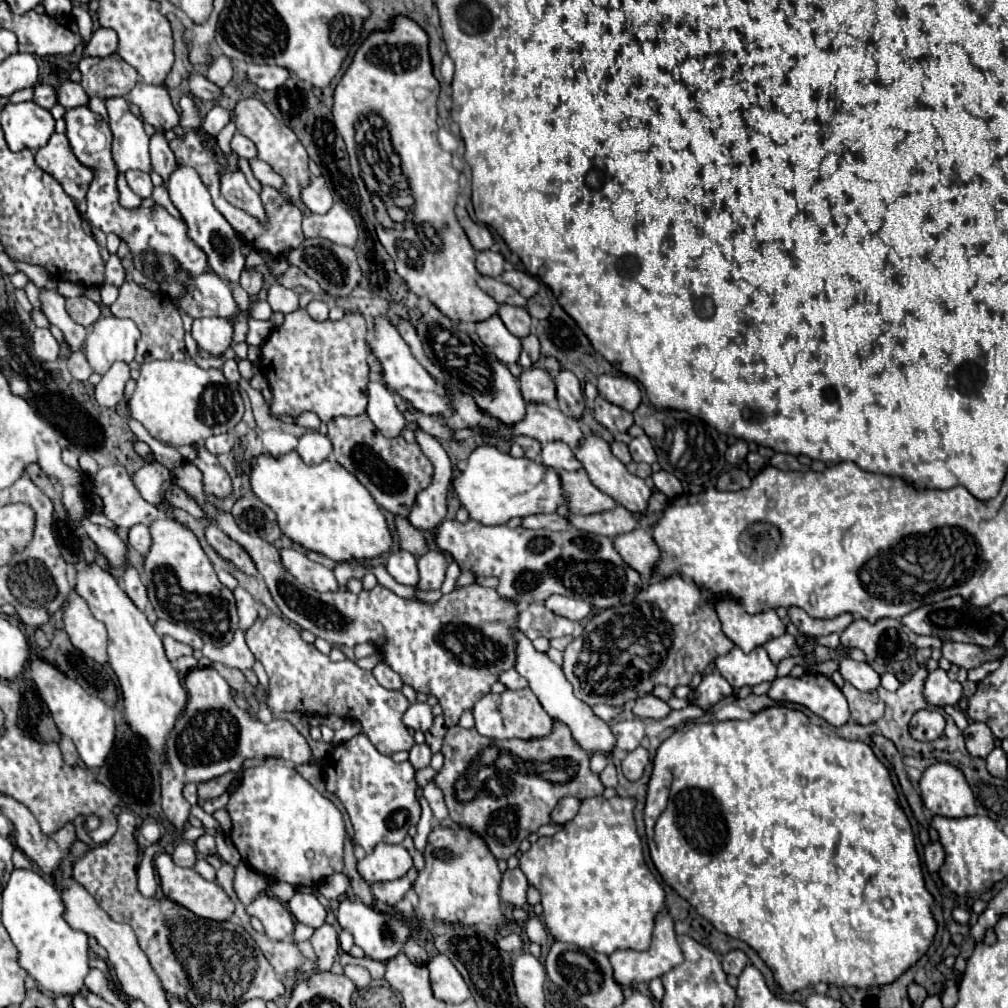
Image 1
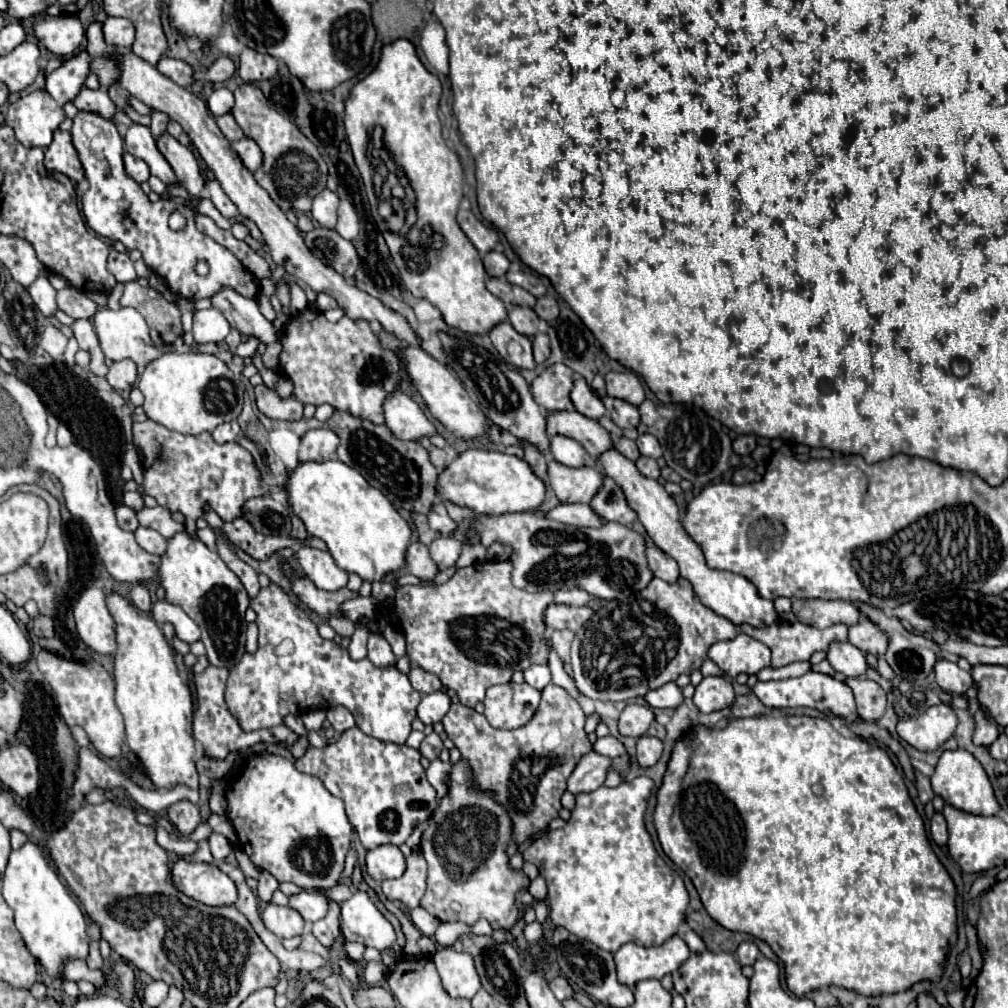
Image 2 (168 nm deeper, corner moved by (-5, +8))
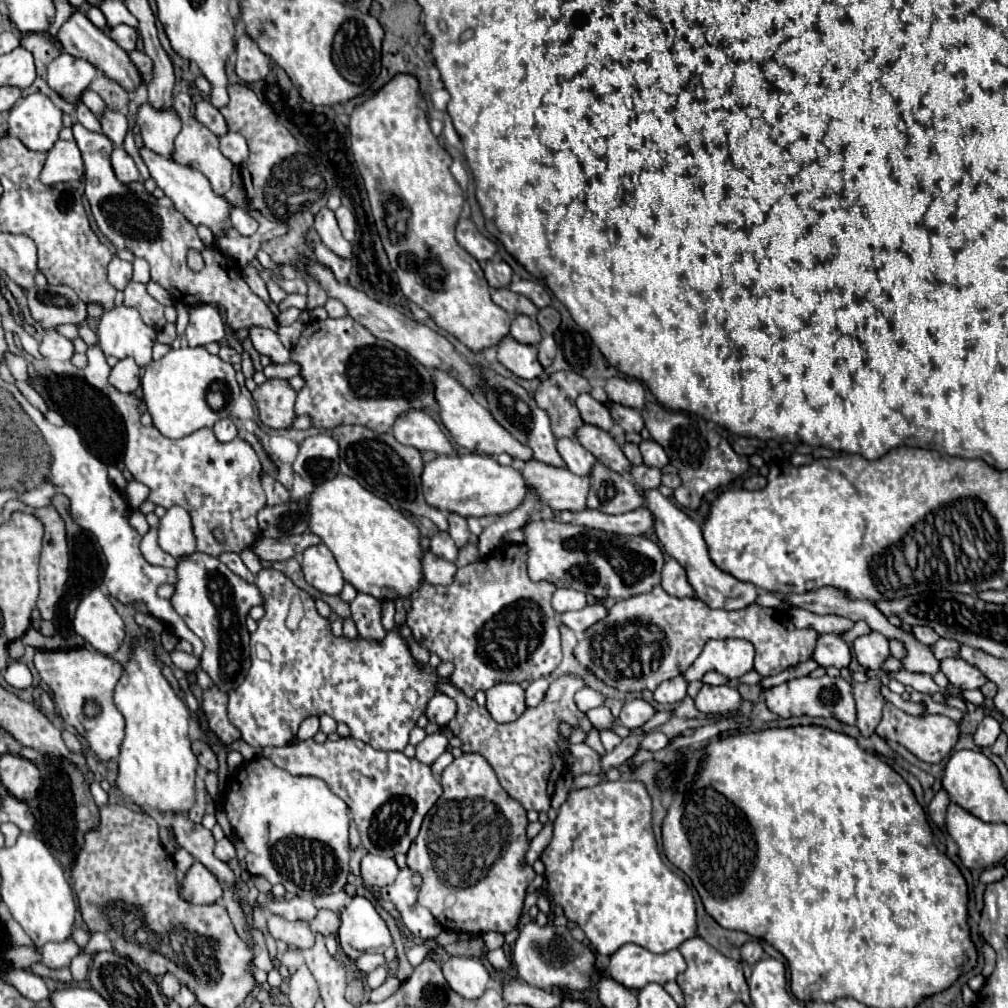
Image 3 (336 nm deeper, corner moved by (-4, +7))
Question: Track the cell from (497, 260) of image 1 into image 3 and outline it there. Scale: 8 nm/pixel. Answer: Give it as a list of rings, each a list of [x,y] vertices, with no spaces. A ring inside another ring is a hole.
[[[487,261],[483,263],[483,271],[485,271],[485,279],[489,283],[489,287],[507,287],[511,283],[511,267],[505,261]]]

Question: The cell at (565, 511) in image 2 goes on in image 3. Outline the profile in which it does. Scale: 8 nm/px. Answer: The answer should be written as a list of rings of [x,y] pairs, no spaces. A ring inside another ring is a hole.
[[[645,505],[621,515],[605,515],[605,513],[597,513],[595,509],[585,509],[583,513],[563,511],[561,521],[585,525],[609,533],[621,533],[621,535],[645,535],[653,531],[653,523],[655,523],[651,509]]]

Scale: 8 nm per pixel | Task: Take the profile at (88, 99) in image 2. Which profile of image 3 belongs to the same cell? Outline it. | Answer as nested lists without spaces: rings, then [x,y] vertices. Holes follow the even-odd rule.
[[[105,111],[105,115],[101,117],[101,127],[103,127],[103,133],[111,139],[111,143],[115,147],[123,145],[127,129],[129,129],[125,115],[121,115],[117,111]]]

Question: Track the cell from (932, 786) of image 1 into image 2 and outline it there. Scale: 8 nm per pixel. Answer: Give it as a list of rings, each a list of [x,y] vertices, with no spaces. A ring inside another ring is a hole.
[[[946,750],[942,758],[936,764],[934,776],[932,776],[932,790],[944,798],[946,804],[970,812],[970,814],[982,814],[982,816],[992,816],[998,812],[998,802],[994,798],[992,784],[982,768],[982,764],[966,750]]]

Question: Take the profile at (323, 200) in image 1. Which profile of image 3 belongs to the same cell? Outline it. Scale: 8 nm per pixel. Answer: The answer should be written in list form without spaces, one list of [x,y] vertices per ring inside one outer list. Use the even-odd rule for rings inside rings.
[[[327,207],[321,209],[321,213],[317,213],[317,217],[315,217],[315,231],[319,233],[323,245],[329,247],[335,255],[339,255],[343,259],[351,257],[351,243],[343,239],[341,229],[339,229],[337,219],[335,219],[335,213],[329,211]]]

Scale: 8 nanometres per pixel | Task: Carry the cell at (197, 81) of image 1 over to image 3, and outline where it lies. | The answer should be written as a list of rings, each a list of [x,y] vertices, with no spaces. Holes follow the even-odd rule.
[[[131,51],[129,53],[129,59],[133,61],[133,65],[137,67],[137,71],[141,75],[149,75],[153,71],[153,65],[149,65],[149,57],[145,57],[143,51]]]

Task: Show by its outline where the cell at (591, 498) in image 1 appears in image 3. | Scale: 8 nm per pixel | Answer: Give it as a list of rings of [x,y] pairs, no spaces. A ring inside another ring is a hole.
[[[535,459],[525,463],[521,475],[527,487],[533,487],[553,511],[585,511],[589,477],[577,477],[569,469],[551,467]]]

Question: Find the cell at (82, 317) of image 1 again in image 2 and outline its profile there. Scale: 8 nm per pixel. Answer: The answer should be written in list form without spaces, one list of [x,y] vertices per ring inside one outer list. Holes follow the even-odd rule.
[[[66,288],[58,292],[58,308],[72,318],[92,318],[98,312],[98,304],[92,302],[82,290]]]

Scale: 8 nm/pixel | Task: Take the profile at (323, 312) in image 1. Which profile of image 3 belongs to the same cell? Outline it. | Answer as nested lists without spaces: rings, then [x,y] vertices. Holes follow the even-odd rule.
[[[327,299],[327,303],[325,303],[325,309],[327,309],[329,317],[345,317],[345,315],[347,315],[347,309],[345,309],[345,305],[343,305],[341,301],[337,301],[337,299]]]

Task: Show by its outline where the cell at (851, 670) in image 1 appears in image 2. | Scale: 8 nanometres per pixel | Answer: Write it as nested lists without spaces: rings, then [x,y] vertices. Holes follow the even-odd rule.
[[[850,642],[830,644],[828,662],[836,672],[842,672],[844,676],[854,676],[854,678],[864,676],[866,670],[870,668],[866,662],[866,654],[856,646],[852,646]]]

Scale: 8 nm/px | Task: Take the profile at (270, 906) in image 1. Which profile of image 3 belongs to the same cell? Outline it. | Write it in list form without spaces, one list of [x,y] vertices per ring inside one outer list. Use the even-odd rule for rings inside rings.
[[[269,915],[267,927],[275,939],[287,943],[289,947],[307,949],[307,947],[313,947],[315,943],[315,935],[309,929],[307,921],[285,921],[283,917]]]

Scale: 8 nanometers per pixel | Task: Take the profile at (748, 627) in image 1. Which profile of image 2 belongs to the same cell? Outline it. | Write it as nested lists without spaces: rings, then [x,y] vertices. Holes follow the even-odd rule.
[[[614,448],[602,452],[596,458],[596,462],[602,468],[602,474],[612,478],[622,488],[628,506],[638,514],[638,520],[646,528],[646,532],[652,538],[652,542],[678,562],[680,576],[690,580],[690,584],[694,586],[694,592],[698,594],[702,604],[706,604],[708,608],[712,608],[720,616],[728,618],[736,626],[750,624],[754,628],[764,628],[764,626],[772,626],[778,620],[778,612],[774,608],[774,602],[760,598],[752,582],[748,582],[744,576],[738,576],[734,572],[712,570],[712,568],[706,566],[706,560],[704,560],[698,544],[694,540],[690,540],[690,536],[680,526],[678,506],[672,500],[672,496],[666,494],[664,486],[660,486],[654,478],[642,476],[638,472],[636,464],[630,458],[626,458],[624,454],[620,454],[618,450],[614,450]]]

